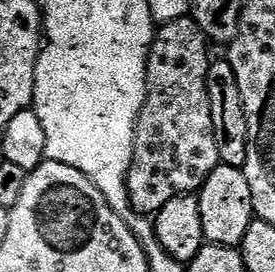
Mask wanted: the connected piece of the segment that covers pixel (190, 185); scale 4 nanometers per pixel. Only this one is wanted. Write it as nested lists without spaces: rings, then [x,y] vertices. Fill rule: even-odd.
[[[190,16],[176,18],[176,22],[163,24],[155,31],[154,41],[150,47],[150,57],[146,63],[146,101],[140,110],[138,121],[134,127],[134,153],[132,154],[132,166],[128,170],[128,182],[126,183],[130,205],[133,206],[135,212],[140,212],[144,216],[153,217],[154,213],[161,210],[167,202],[172,202],[172,198],[197,193],[198,189],[204,186],[208,174],[212,174],[212,170],[216,170],[216,166],[220,162],[216,150],[216,134],[212,130],[212,106],[208,98],[208,70],[210,69],[212,53],[206,47],[208,47],[206,35]]]

